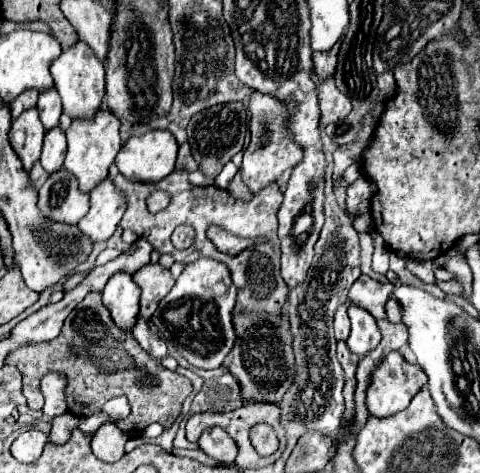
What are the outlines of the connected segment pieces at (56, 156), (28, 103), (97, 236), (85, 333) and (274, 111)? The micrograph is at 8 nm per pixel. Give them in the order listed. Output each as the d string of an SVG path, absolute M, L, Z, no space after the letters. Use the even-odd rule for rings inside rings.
M54 128L52 132L46 132L44 136L44 148L40 156L40 164L48 174L54 174L64 168L64 156L66 156L66 136L60 128Z
M28 90L28 92L20 94L20 96L10 104L10 114L12 114L12 118L18 118L18 116L20 116L24 110L28 110L28 108L36 108L38 94L40 94L40 92L36 92L36 90Z
M108 178L104 184L98 184L90 192L90 210L80 220L78 228L94 244L106 242L114 232L124 214L124 196L114 188L114 182Z
M88 294L76 310L66 318L58 338L32 344L28 348L18 348L8 354L6 364L18 366L24 382L24 396L32 410L44 406L44 396L40 390L40 380L48 372L60 372L66 376L66 402L68 412L76 416L92 416L102 410L104 402L116 396L130 398L132 412L122 420L122 430L142 432L148 424L160 422L170 428L182 414L182 402L192 394L192 384L186 376L166 370L156 364L136 342L130 332L120 332L110 318L110 312L102 304L102 294Z
M254 90L250 94L248 102L250 110L250 144L244 150L242 164L240 166L243 182L252 194L258 194L262 188L268 184L274 184L284 170L294 168L296 164L302 162L304 150L294 142L290 130L288 130L288 118L290 118L290 108L286 100L278 100L270 94L262 94Z

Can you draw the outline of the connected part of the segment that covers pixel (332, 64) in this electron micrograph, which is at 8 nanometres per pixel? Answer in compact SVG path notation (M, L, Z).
M340 40L326 52L314 52L312 60L314 60L314 68L318 76L330 76L334 74L336 68L336 56L338 56L338 48L340 48Z

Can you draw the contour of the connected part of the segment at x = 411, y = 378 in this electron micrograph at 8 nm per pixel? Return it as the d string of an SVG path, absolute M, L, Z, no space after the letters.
M392 352L372 374L372 382L366 392L368 412L380 418L402 412L424 384L424 370L406 362L400 352Z

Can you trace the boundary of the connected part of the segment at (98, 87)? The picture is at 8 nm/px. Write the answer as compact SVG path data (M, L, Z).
M76 42L72 50L62 52L52 62L50 72L54 78L54 88L62 98L64 114L72 120L92 120L100 110L104 98L104 66L100 64L100 60L96 60L92 48L88 48L88 44L84 42Z

